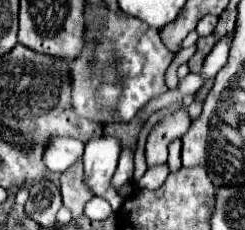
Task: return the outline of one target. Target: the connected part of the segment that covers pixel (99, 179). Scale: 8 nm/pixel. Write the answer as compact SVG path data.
M111 134L95 136L85 142L85 182L93 190L95 196L105 198L113 212L117 212L123 204L123 198L109 186L109 180L117 168L117 160L121 154L121 140Z

